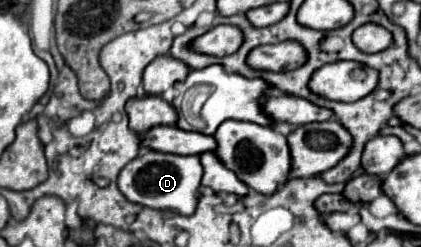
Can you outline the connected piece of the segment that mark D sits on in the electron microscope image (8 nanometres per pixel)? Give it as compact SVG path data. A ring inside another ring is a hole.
M150 150L144 156L136 156L122 168L118 176L118 188L130 202L156 210L174 210L178 214L190 216L196 210L200 178L202 166L198 156L178 156Z

